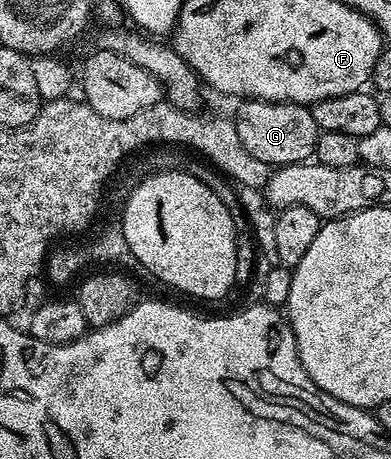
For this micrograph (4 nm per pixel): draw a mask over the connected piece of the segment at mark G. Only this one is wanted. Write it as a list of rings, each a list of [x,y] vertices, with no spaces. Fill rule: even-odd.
[[[245,99],[239,104],[241,107],[234,114],[234,122],[238,129],[238,141],[258,161],[266,161],[273,168],[285,167],[291,163],[307,163],[315,156],[316,142],[321,129],[314,121],[311,110],[302,103],[271,103],[261,99]]]

